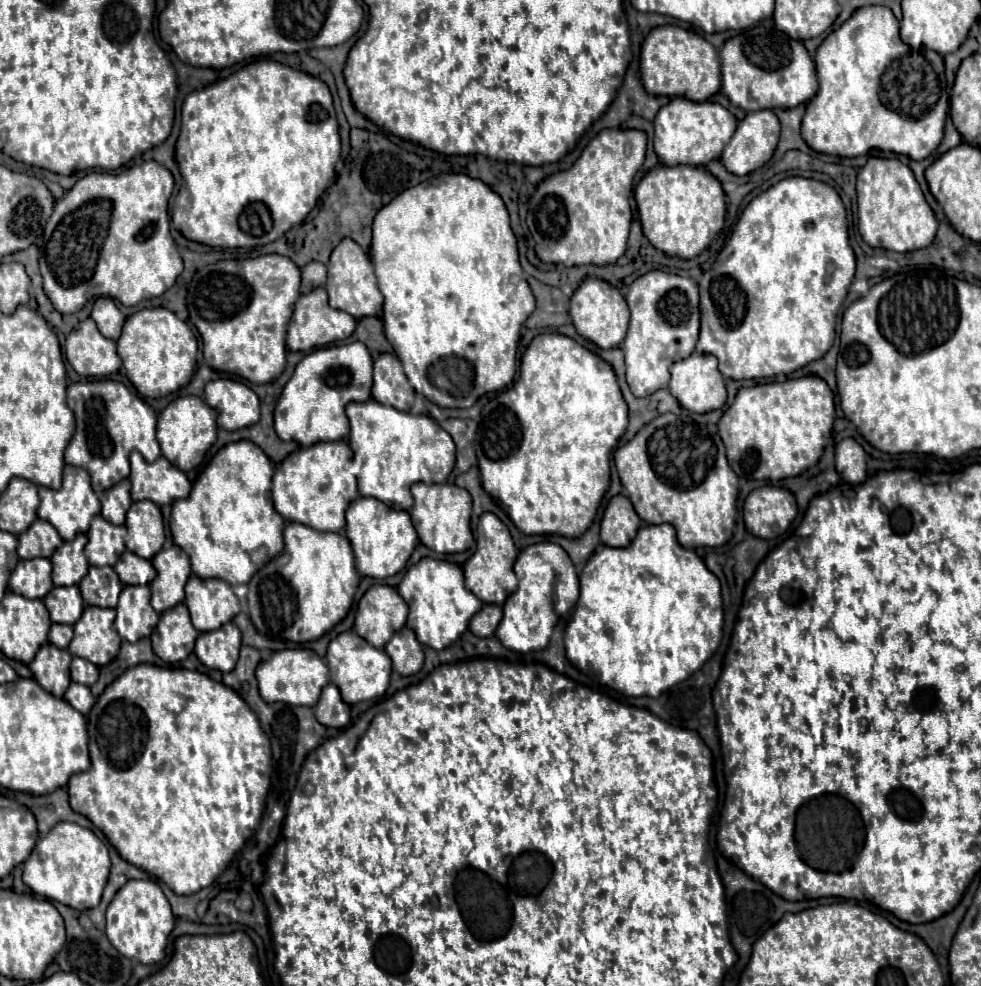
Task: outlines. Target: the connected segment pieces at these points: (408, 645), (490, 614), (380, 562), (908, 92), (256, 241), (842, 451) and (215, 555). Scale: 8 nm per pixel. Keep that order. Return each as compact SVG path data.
M402 627L386 643L386 653L392 659L394 671L400 675L414 675L424 665L424 651L412 629Z
M488 603L470 619L470 631L480 637L492 637L500 619L502 619L502 607Z
M358 497L348 505L346 537L354 547L358 573L374 579L386 579L402 571L418 543L418 535L410 515L406 511L396 511L372 497Z
M870 5L870 7L860 7L858 11L854 11L854 15L844 21L836 31L832 31L824 41L822 45L818 47L816 51L816 71L818 71L818 81L820 81L820 89L818 93L808 101L808 107L806 107L806 115L802 119L802 137L804 141L810 145L810 149L818 151L818 153L828 153L828 155L840 155L840 157L856 157L856 155L862 155L870 149L882 149L882 151L892 151L892 153L902 153L902 155L908 155L910 159L914 161L922 161L926 159L932 151L936 151L936 147L940 145L942 141L942 135L944 135L944 121L946 121L946 115L948 115L948 89L946 89L946 83L942 79L942 67L936 71L936 59L940 59L934 51L928 51L926 49L926 55L922 51L912 51L908 45L902 43L900 39L900 33L898 33L898 19L894 17L894 13L884 7L884 5Z
M258 59L242 69L234 71L228 79L214 81L206 85L200 91L194 91L186 97L182 105L182 127L180 127L180 137L176 141L176 161L180 167L182 175L182 185L180 191L174 199L174 209L172 209L172 225L190 241L198 241L210 247L258 247L272 243L280 239L290 227L298 225L316 205L318 197L326 191L330 179L334 177L334 165L340 159L340 135L338 135L338 121L336 121L336 111L332 105L332 95L330 89L324 81L292 69L284 63L278 63L274 59Z
M848 437L836 445L836 471L854 485L866 481L866 451L856 439Z
M236 441L224 445L204 467L204 471L198 475L192 493L186 499L178 499L172 503L172 517L170 517L170 533L178 547L182 547L192 563L192 571L206 577L224 579L228 585L240 585L248 583L248 579L272 557L276 557L282 549L282 529L284 519L272 505L272 475L274 475L274 463L268 459L268 455L252 441Z

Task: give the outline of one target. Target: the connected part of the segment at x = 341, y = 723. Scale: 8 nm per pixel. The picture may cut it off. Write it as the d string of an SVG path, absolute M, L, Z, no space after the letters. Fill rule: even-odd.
M334 683L322 687L320 699L316 703L316 719L334 729L344 729L350 725L350 705L342 701L340 691Z

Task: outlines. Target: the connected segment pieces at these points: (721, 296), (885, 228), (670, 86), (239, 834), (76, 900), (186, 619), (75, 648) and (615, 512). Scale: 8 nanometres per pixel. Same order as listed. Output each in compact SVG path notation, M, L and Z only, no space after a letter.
M786 177L780 183L772 185L758 197L750 201L750 205L742 211L730 241L726 247L720 251L716 263L708 271L708 275L702 277L700 281L700 315L702 315L702 327L700 327L700 339L696 343L698 353L712 353L720 361L720 373L728 379L784 379L792 371L808 365L814 359L820 359L834 343L836 337L836 313L840 305L844 303L848 295L848 287L854 279L856 273L856 259L854 251L850 247L848 239L848 223L846 223L846 209L842 205L840 195L836 193L834 187L816 181L816 179L806 179L806 177Z
M870 157L866 165L858 171L856 193L860 219L858 231L870 247L906 253L926 247L934 241L938 229L934 211L926 203L912 169L896 157Z
M664 25L652 29L642 45L640 75L642 85L650 95L678 95L692 101L706 101L720 89L720 57L698 33L678 25Z
M140 663L140 665L126 669L98 697L96 707L92 707L92 711L88 715L88 733L90 733L92 767L84 773L74 773L70 777L70 781L68 781L70 807L76 813L82 813L84 817L88 817L94 823L94 827L98 827L108 837L108 841L118 849L118 853L128 863L132 863L132 865L148 871L152 877L164 881L176 895L190 895L190 893L200 891L202 887L208 887L226 869L226 865L242 849L246 840L254 834L264 813L265 800L268 787L270 787L272 755L268 751L270 749L268 737L264 735L254 711L246 705L246 701L234 689L210 679L204 673L190 671L184 667L158 667L158 665L150 665L150 663Z
M58 823L52 827L52 831L36 843L32 855L24 861L24 883L36 895L60 901L78 911L100 903L108 873L108 847L90 829L84 829L78 823Z
M178 603L176 607L160 613L160 621L150 635L150 641L154 653L164 663L178 663L192 653L196 637L198 631L192 627L188 607Z
M86 607L82 617L74 623L74 639L70 641L68 651L98 667L110 663L122 643L112 625L114 617L116 611L110 607Z
M614 495L602 515L600 539L608 547L626 547L634 539L640 523L632 501L626 495Z

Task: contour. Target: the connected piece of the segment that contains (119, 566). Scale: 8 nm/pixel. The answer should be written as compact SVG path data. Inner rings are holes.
M124 551L124 555L114 565L114 571L120 575L124 585L146 585L156 577L152 563L132 551Z

